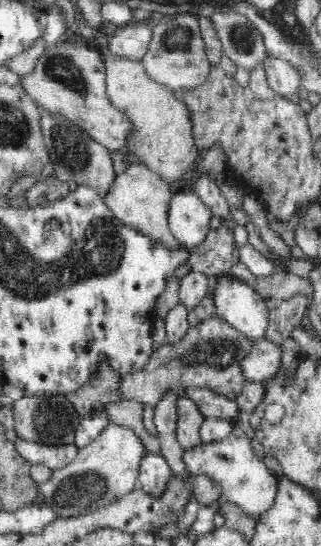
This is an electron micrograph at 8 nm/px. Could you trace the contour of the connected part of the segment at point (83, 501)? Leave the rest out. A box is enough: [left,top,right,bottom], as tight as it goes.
[38,422,143,519]

